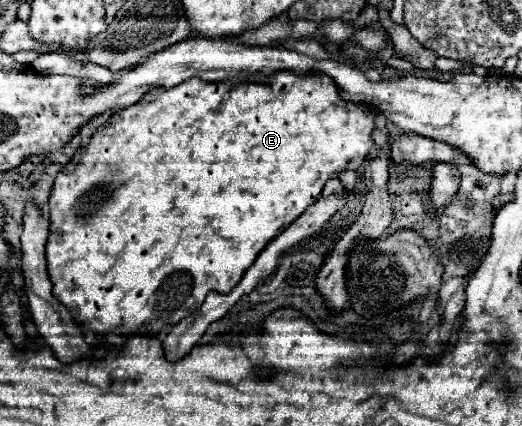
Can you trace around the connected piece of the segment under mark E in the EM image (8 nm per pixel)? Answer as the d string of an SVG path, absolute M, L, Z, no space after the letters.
M277 72L277 76L271 76L269 84L239 84L239 86L231 86L231 84L205 84L203 80L185 80L181 82L177 88L157 88L157 92L149 92L149 96L143 96L143 100L139 100L137 104L123 108L119 112L115 112L109 122L101 128L97 128L97 132L91 136L89 144L85 148L81 148L71 160L69 164L57 174L55 178L55 186L53 192L49 196L49 218L51 218L51 228L49 228L49 242L47 242L47 250L45 250L45 258L47 258L47 272L49 272L49 280L53 284L53 296L57 296L57 300L61 300L61 304L71 312L73 320L79 324L89 324L89 322L99 322L99 336L107 336L107 334L117 334L117 336L133 336L137 332L141 332L141 336L157 336L161 332L163 326L175 326L177 322L181 322L185 316L191 316L193 312L197 312L197 308L201 308L207 292L215 290L219 294L227 294L231 292L231 288L241 280L243 272L255 262L255 258L259 256L259 252L283 230L287 228L291 222L295 222L307 208L309 204L315 204L317 198L321 196L321 190L325 186L325 182L333 176L337 176L343 170L357 170L363 166L365 158L369 156L369 152L373 150L373 140L371 140L371 132L375 128L375 112L369 106L363 104L353 104L353 102L345 102L339 98L337 86L333 84L333 80L329 76L317 76L317 74L307 74L307 76L299 76L293 72Z

